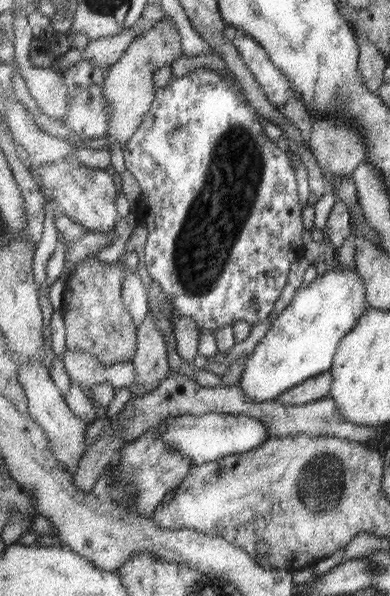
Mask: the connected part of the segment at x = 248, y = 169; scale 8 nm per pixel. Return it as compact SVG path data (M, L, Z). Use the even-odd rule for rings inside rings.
M205 67L194 69L186 76L174 77L167 86L156 89L154 103L144 123L122 150L127 170L132 173L141 188L140 204L145 208L137 213L138 221L148 230L144 250L144 274L147 279L160 283L164 294L170 298L170 302L174 302L180 315L194 318L201 332L215 331L238 321L246 321L251 325L266 321L284 292L294 260L298 260L304 253L302 192L298 192L298 168L294 168L294 160L290 160L288 150L280 150L278 144L266 136L265 126L258 120L255 108L244 100L246 96L244 92L240 92L236 83L237 77L232 71L229 75L218 74Z

